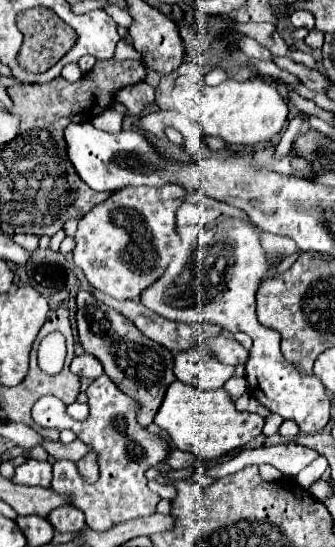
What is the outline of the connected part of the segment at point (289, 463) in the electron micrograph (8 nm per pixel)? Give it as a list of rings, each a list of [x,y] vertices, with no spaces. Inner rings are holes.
[[[277,444],[277,446],[261,446],[261,448],[253,448],[253,450],[241,450],[237,456],[223,460],[215,466],[207,466],[205,470],[201,468],[203,474],[213,476],[213,478],[223,478],[227,474],[239,472],[241,468],[249,466],[249,464],[271,464],[277,470],[281,470],[281,474],[285,474],[289,480],[293,480],[311,460],[315,460],[319,454],[311,448],[305,446],[297,446],[297,444]]]

